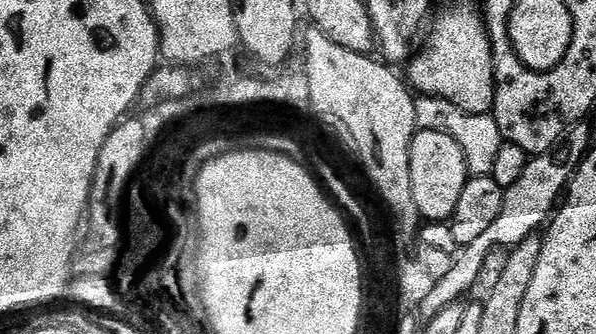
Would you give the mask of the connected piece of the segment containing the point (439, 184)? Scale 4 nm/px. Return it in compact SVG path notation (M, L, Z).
M422 129L411 143L411 191L415 191L415 207L426 222L448 222L453 216L459 195L470 179L467 159L463 159L463 149L451 135L443 131Z

